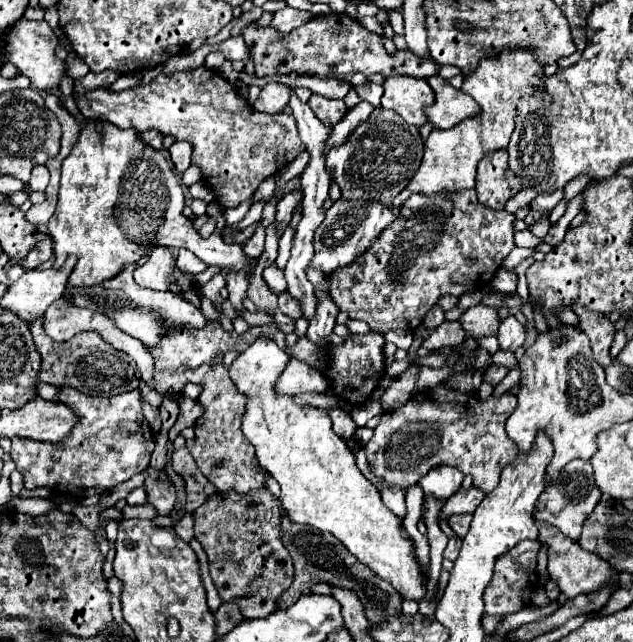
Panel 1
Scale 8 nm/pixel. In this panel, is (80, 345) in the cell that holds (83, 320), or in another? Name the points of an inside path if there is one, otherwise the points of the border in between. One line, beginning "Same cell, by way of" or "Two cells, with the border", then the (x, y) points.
Two cells, with the border (43, 323), (44, 331), (54, 341), (69, 341), (78, 333), (93, 331), (98, 333), (100, 337), (103, 337), (106, 343), (120, 351)

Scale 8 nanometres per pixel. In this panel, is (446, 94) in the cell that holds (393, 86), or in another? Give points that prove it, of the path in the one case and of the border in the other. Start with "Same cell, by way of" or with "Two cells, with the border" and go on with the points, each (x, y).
Two cells, with the border (426, 79), (434, 94), (433, 103), (425, 106), (424, 109), (424, 115), (428, 118), (429, 122)

